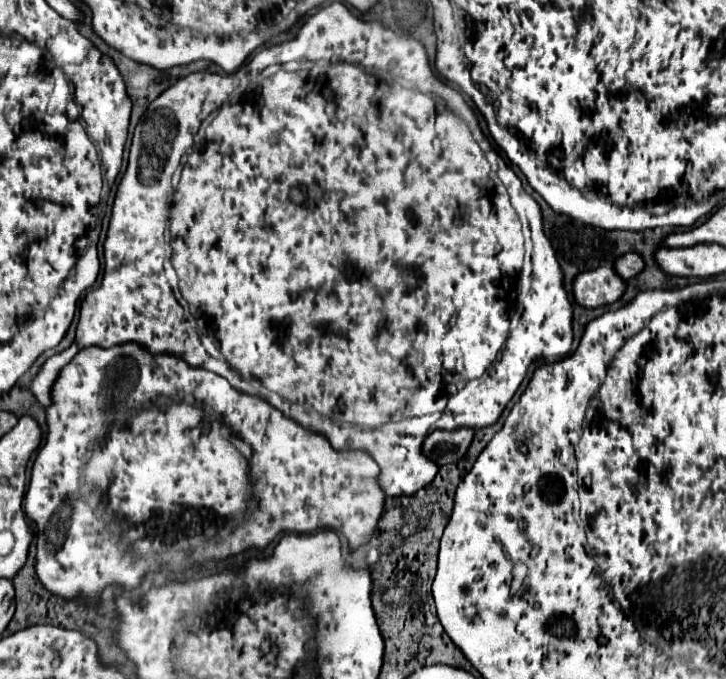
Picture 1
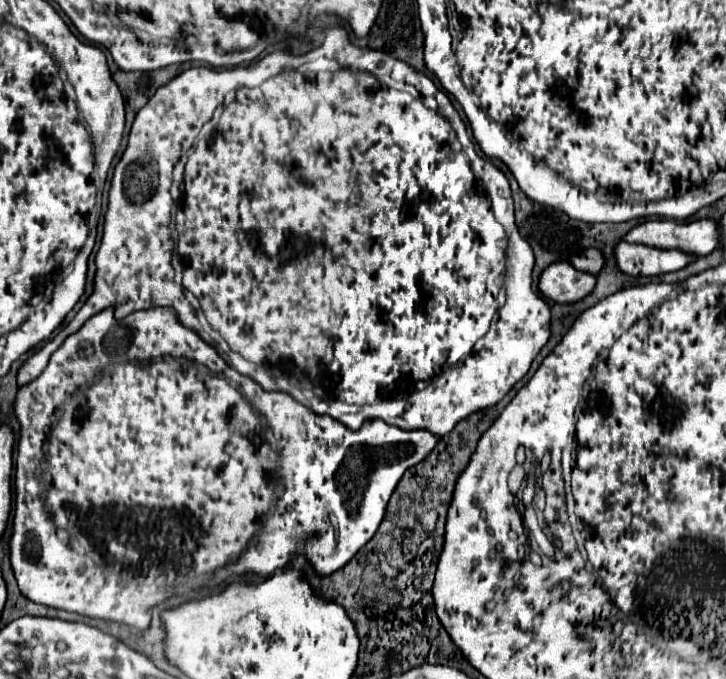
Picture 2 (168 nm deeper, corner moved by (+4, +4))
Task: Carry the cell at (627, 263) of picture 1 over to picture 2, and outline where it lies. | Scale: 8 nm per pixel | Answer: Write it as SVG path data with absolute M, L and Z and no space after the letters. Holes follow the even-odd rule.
M585 249L581 255L571 257L571 263L573 263L577 269L583 269L583 271L589 271L589 273L597 275L597 271L601 271L603 265L605 265L605 257L603 257L603 253L597 251L597 249Z

